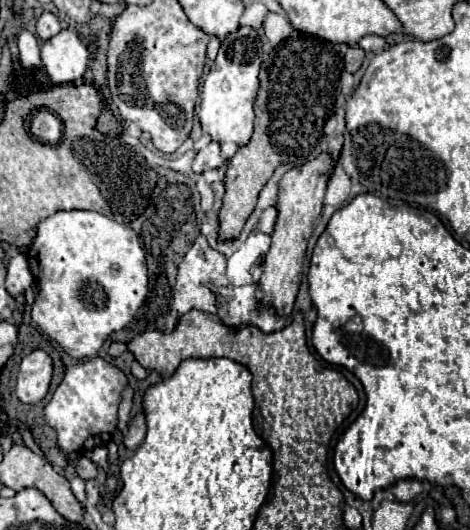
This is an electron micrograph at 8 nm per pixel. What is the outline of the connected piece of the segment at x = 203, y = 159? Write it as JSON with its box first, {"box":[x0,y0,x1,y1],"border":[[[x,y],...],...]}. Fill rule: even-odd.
{"box":[194,141,224,173],"border":[[[212,141],[208,147],[198,151],[198,155],[194,159],[194,171],[202,173],[208,169],[218,169],[218,167],[222,167],[222,163],[224,163],[224,159],[220,155],[220,143]]]}

